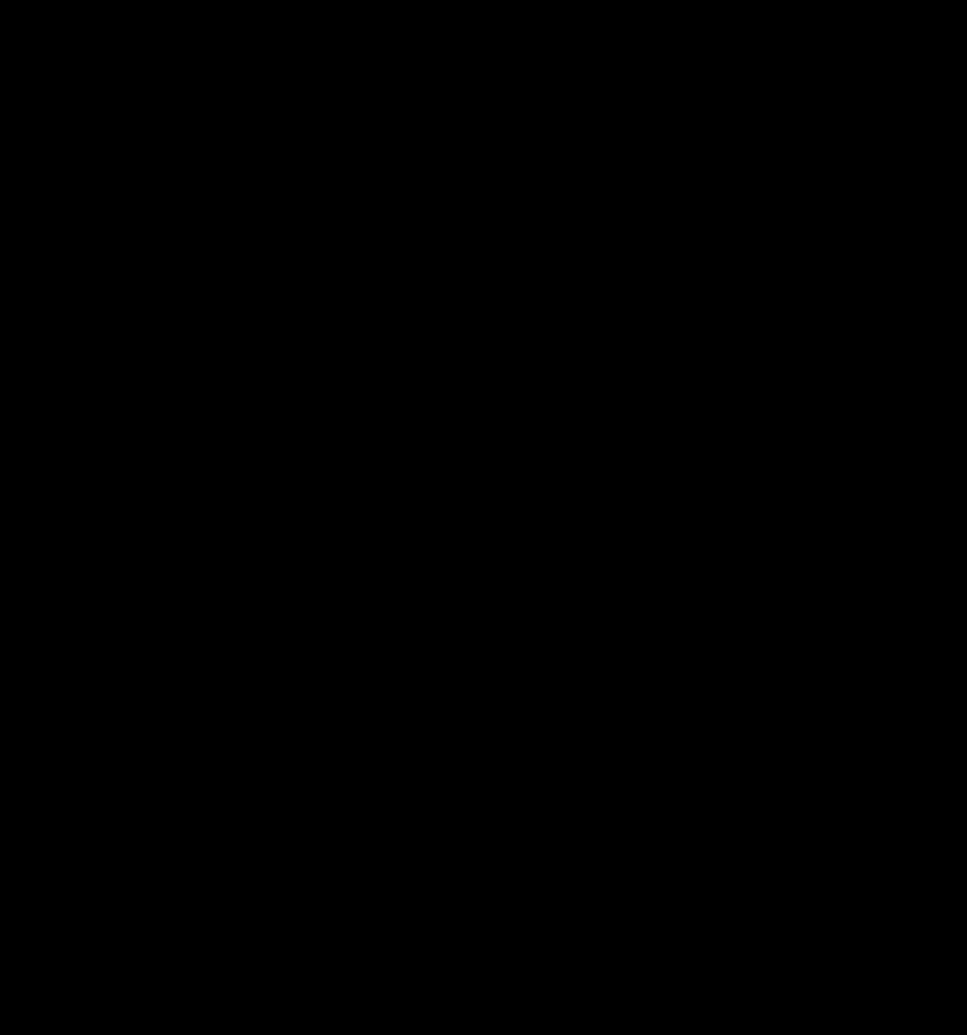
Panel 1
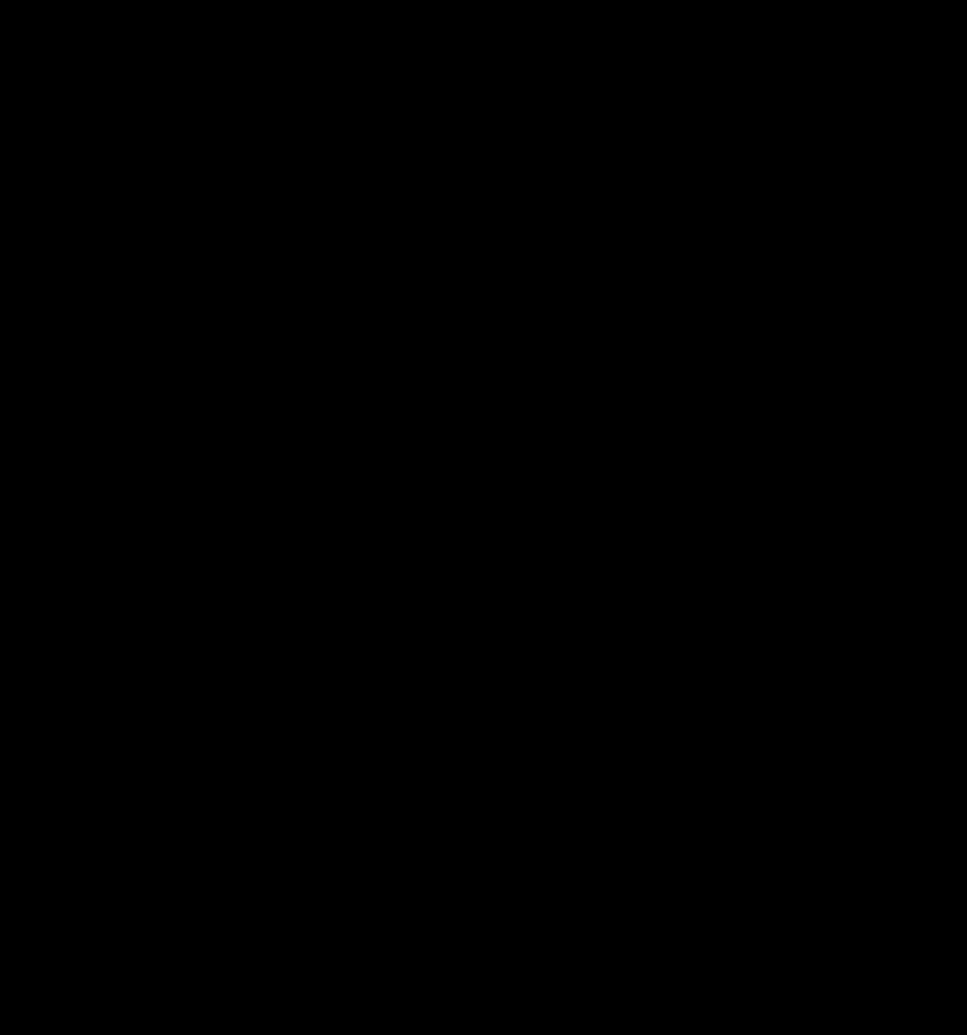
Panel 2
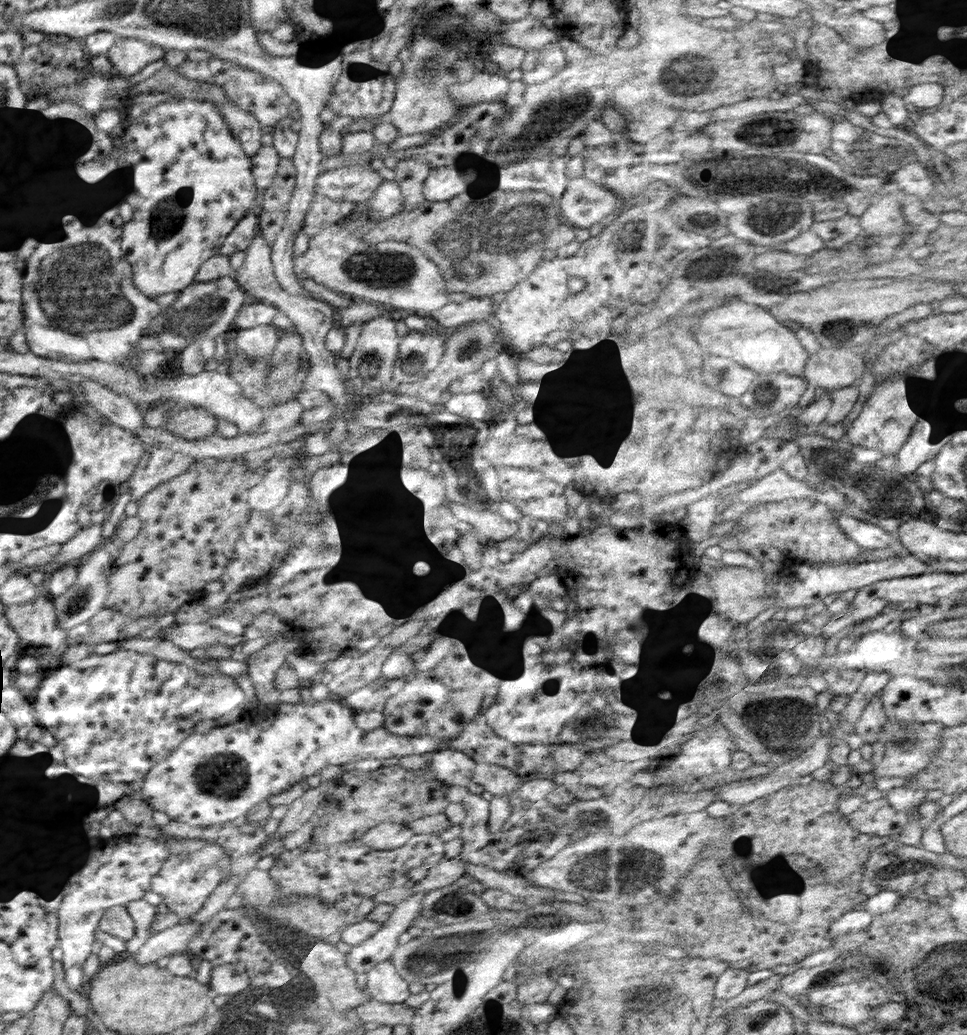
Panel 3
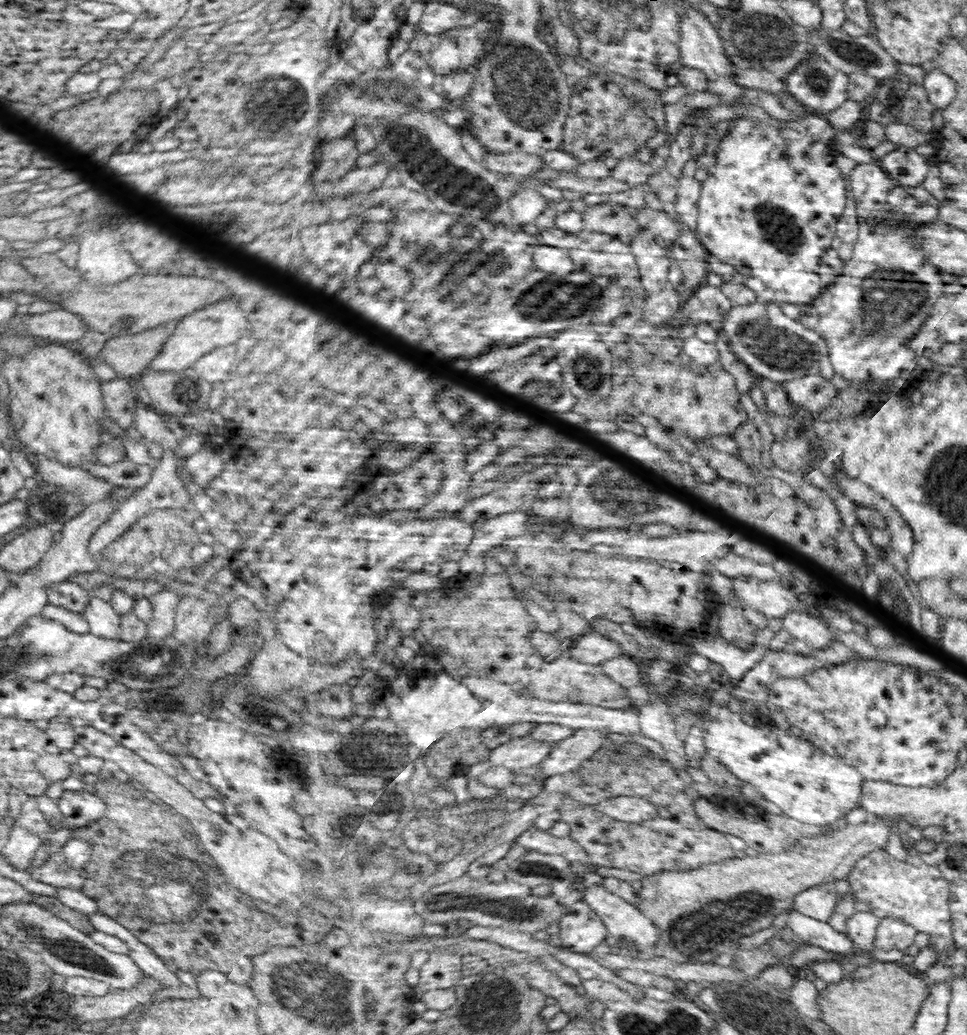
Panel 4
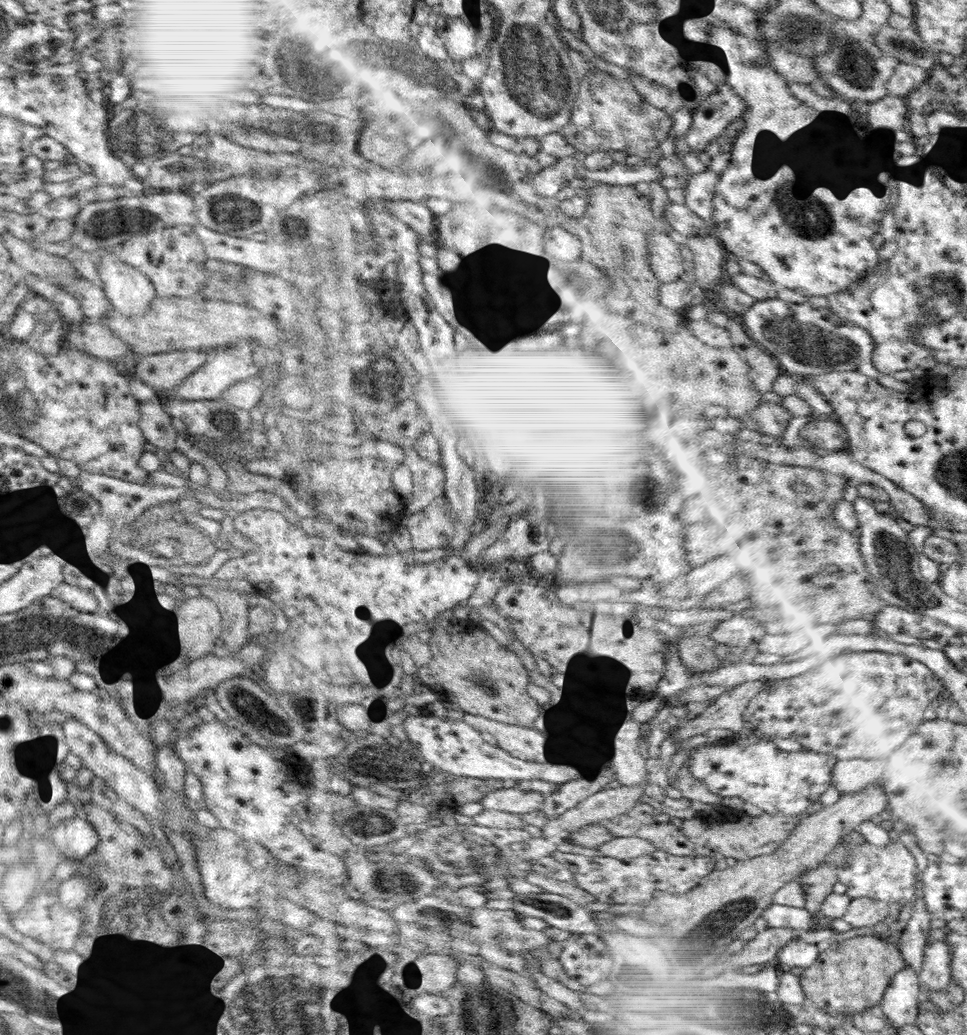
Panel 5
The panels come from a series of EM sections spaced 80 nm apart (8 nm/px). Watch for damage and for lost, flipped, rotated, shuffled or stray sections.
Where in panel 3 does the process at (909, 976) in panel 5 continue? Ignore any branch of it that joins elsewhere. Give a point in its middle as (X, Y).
(117, 872)

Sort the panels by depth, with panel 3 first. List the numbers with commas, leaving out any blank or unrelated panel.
3, 4, 5

